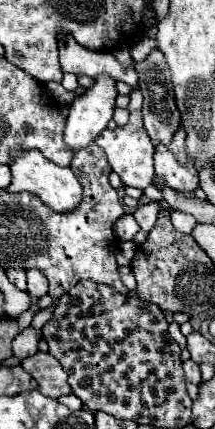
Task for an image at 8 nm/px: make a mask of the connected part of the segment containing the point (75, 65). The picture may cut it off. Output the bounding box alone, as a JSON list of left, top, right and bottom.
[59,31,137,87]

